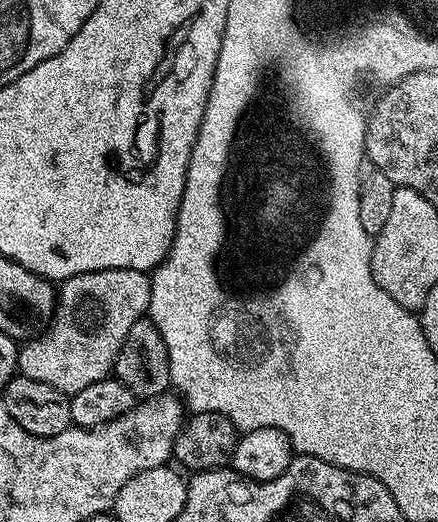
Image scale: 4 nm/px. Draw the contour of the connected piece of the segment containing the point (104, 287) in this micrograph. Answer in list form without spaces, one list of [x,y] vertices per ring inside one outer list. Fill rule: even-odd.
[[[130,268],[84,272],[60,281],[53,318],[40,335],[20,345],[16,371],[66,394],[106,379],[114,371],[128,330],[148,313],[151,293],[150,277]]]

